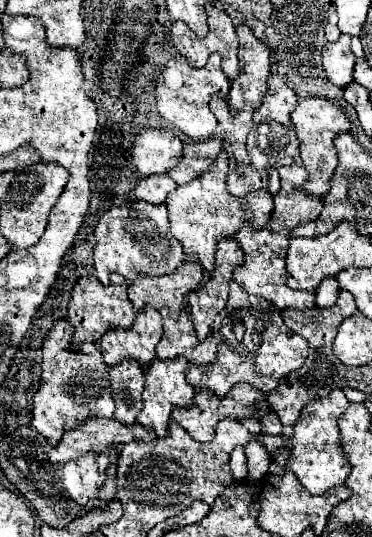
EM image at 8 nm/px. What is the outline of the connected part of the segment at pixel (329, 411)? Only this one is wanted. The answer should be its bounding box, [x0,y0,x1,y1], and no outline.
[261,388,351,494]

